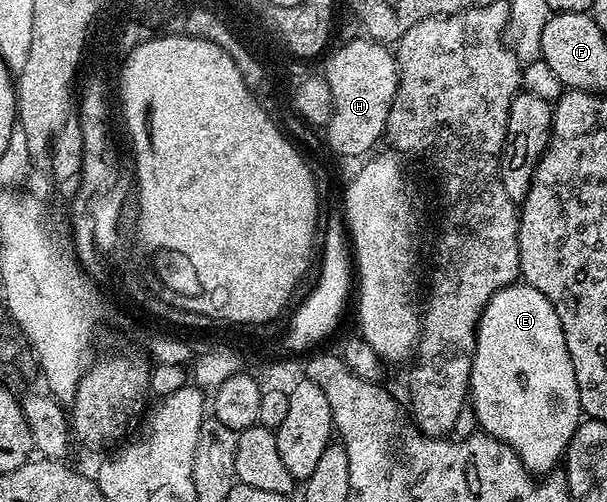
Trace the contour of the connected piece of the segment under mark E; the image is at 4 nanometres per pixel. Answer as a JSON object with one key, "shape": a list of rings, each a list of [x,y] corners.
{"shape":[[[514,284],[491,296],[477,323],[477,347],[469,373],[468,393],[471,406],[473,402],[473,410],[477,413],[477,422],[481,425],[478,427],[490,438],[506,442],[530,474],[548,475],[556,467],[553,465],[564,459],[571,436],[575,436],[583,421],[583,411],[575,368],[567,352],[567,340],[563,336],[559,316],[543,292],[528,284]]]}

